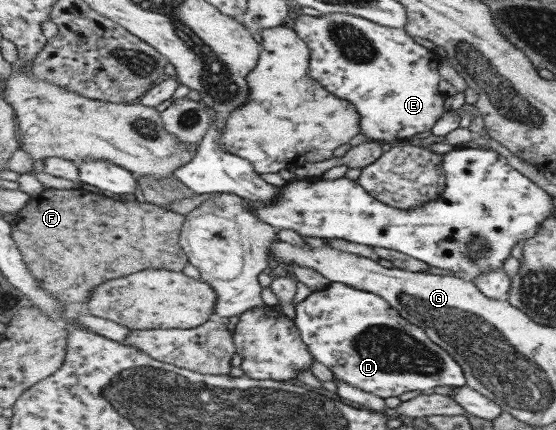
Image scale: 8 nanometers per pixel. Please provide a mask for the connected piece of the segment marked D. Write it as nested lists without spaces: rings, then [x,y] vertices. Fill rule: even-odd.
[[[332,282],[328,290],[314,292],[307,299],[296,303],[294,319],[316,361],[329,367],[337,380],[349,383],[352,387],[367,393],[389,399],[409,391],[423,393],[435,387],[461,388],[468,385],[462,364],[450,352],[435,343],[423,328],[411,324],[402,317],[383,296],[362,291],[361,288],[351,287],[345,283]]]

